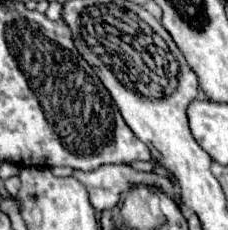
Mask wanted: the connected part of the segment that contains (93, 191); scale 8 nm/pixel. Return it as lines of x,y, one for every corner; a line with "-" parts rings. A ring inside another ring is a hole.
103,165
89,173
73,171
73,177
87,187
91,203
97,211
113,209
119,203
121,193
127,191
127,185
139,185
139,183
161,189
167,197
171,197
177,205
181,205
181,197
175,193
175,185
171,179
157,173
137,171
129,165

